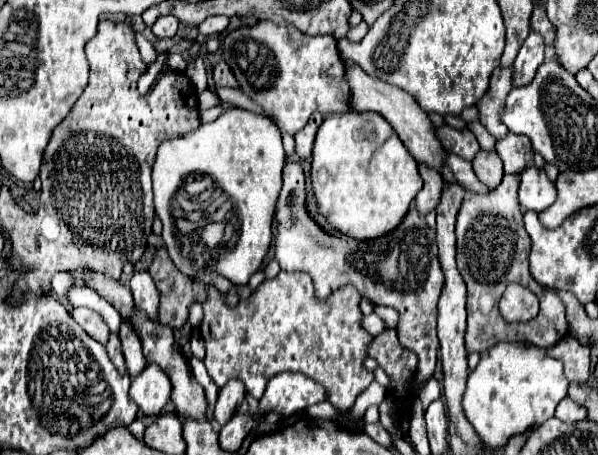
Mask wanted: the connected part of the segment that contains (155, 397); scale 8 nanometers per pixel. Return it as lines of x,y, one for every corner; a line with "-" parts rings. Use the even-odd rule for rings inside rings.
149,364
131,380
129,394
145,416
157,416
171,398
171,382
159,366

